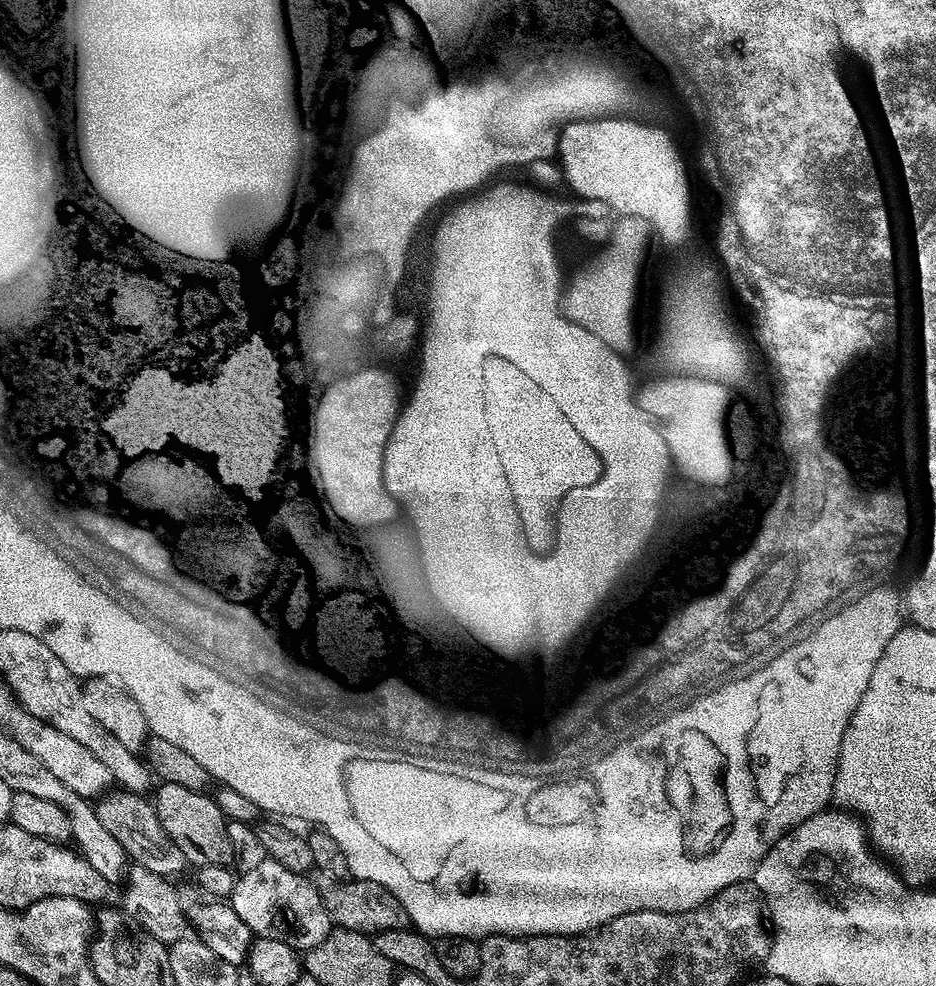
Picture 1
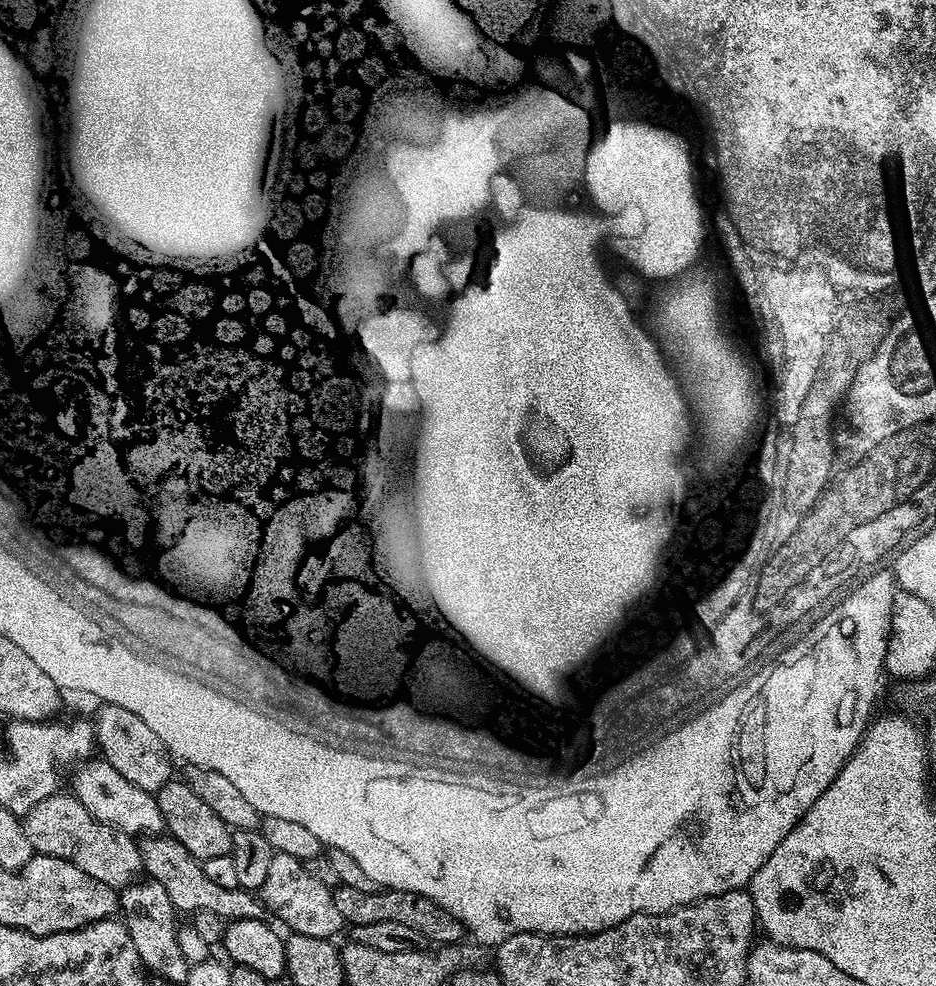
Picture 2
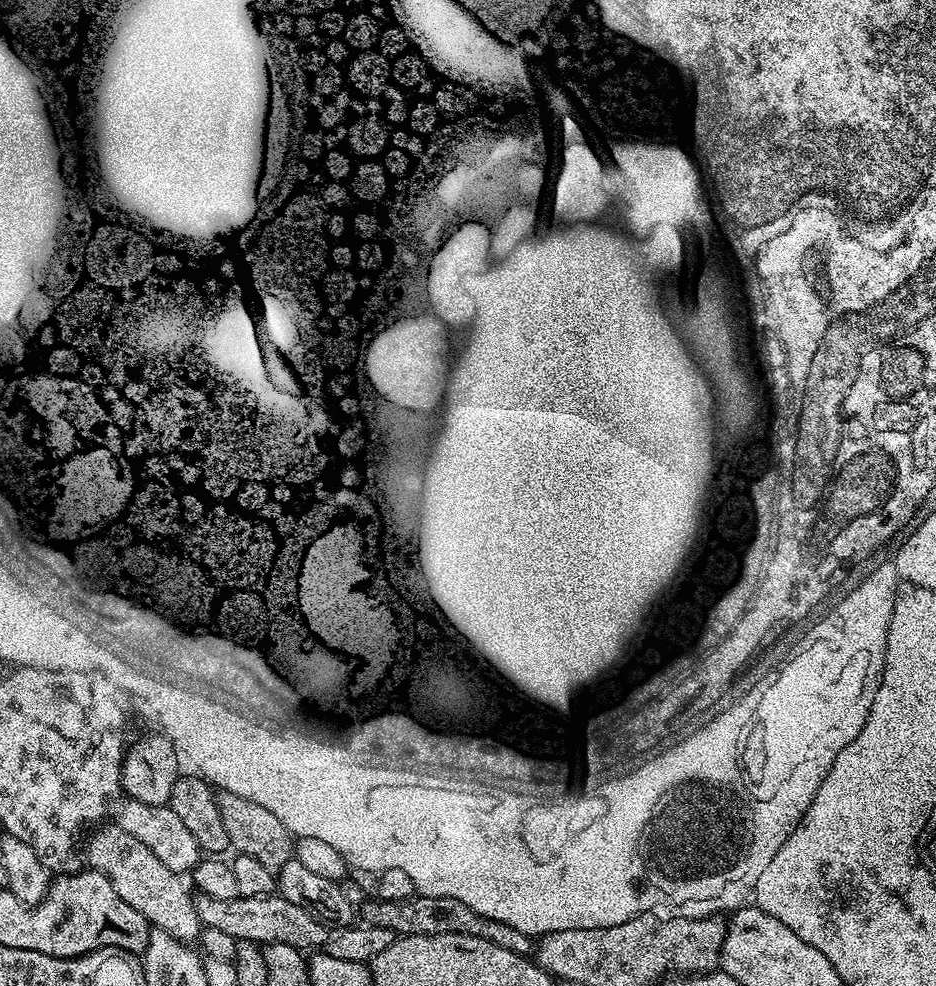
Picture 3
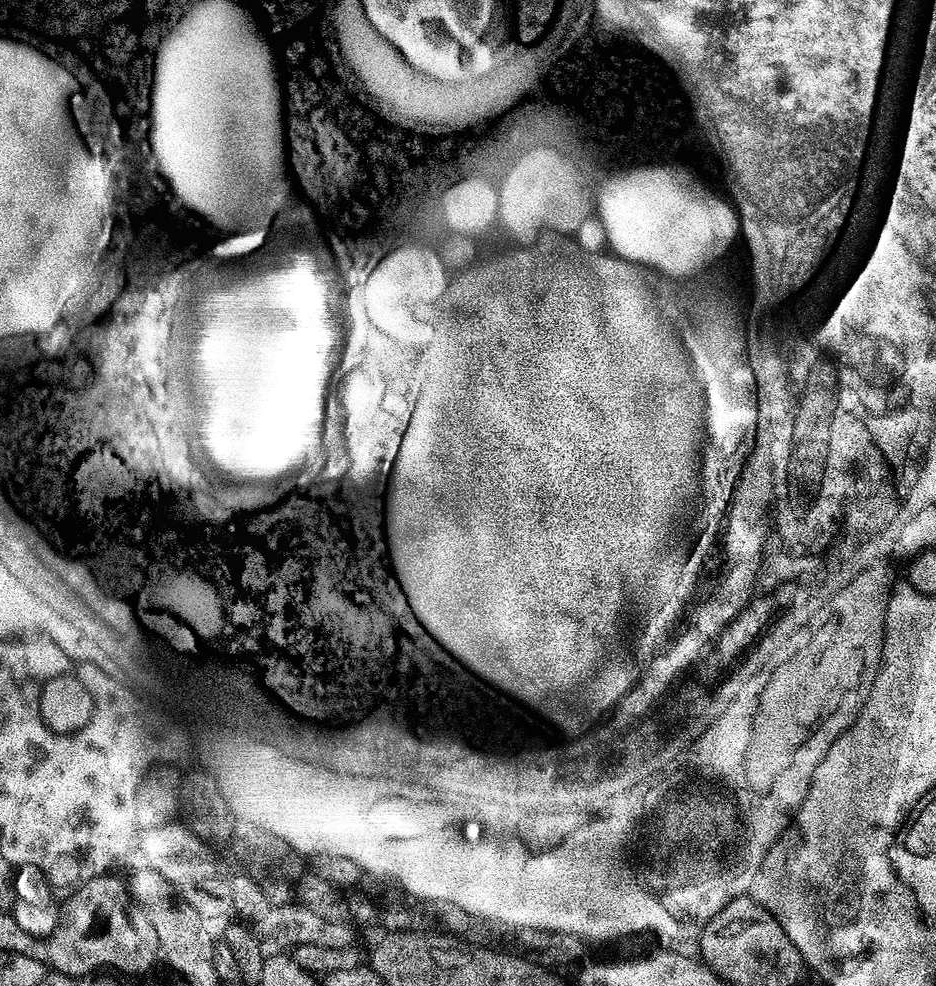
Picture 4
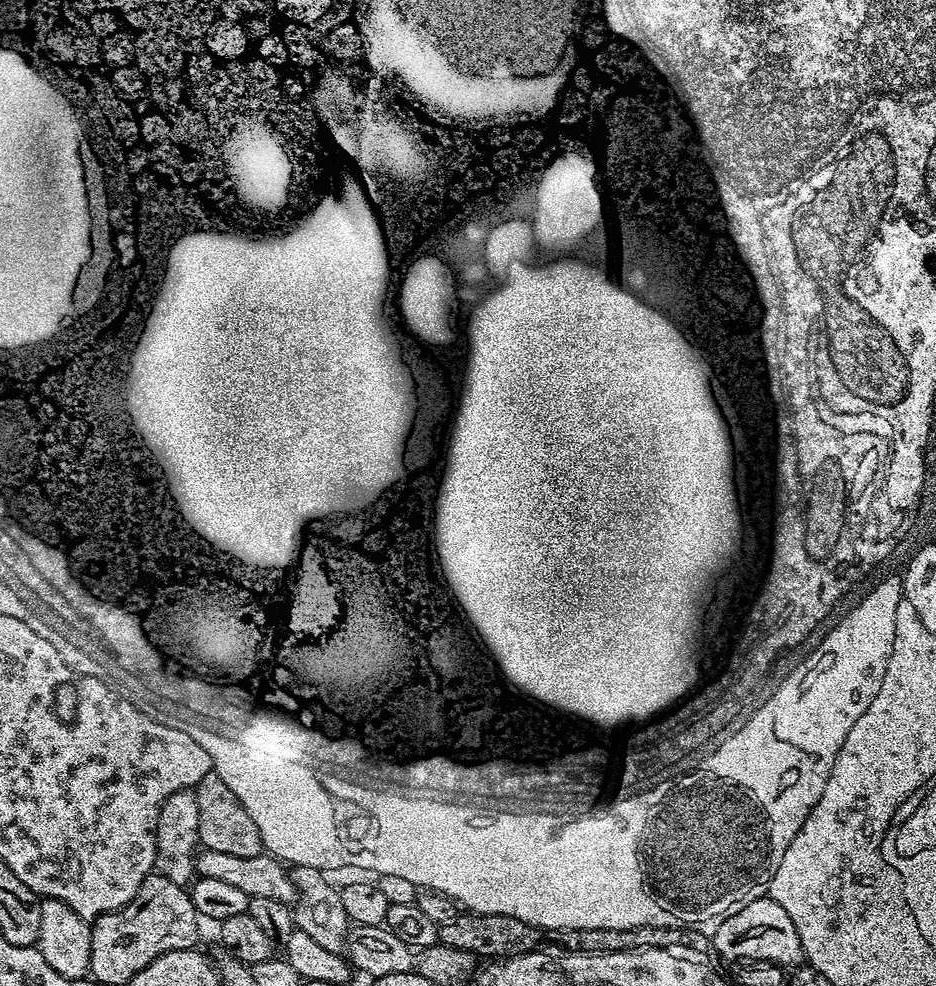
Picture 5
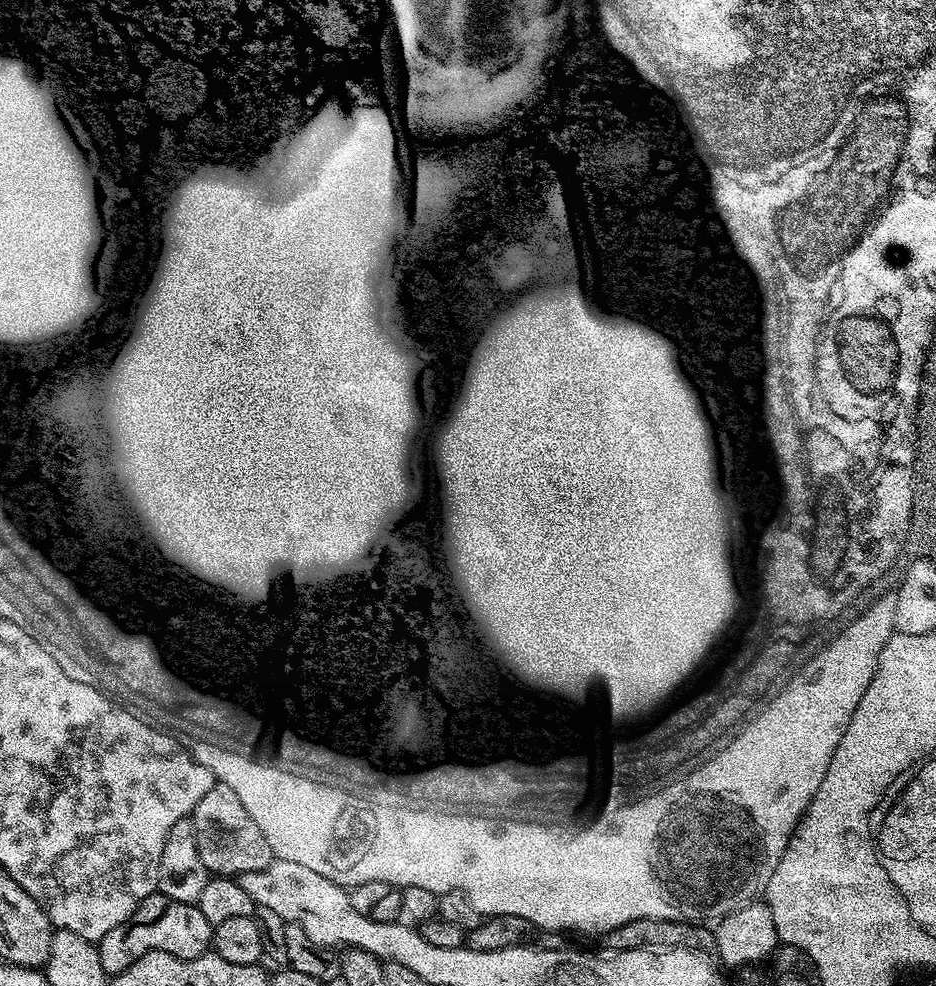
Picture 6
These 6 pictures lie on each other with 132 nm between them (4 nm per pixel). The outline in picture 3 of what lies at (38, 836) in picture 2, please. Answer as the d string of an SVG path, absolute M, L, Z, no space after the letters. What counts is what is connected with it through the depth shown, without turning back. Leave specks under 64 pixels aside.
M115 822L109 823L109 828L104 827L97 827L93 831L97 832L88 840L87 867L112 881L114 890L118 890L118 898L134 906L138 914L148 919L152 928L166 930L166 934L185 942L199 941L202 925L185 877L170 870L170 866L165 866L147 846L142 846L138 838L126 834L126 830L119 828Z

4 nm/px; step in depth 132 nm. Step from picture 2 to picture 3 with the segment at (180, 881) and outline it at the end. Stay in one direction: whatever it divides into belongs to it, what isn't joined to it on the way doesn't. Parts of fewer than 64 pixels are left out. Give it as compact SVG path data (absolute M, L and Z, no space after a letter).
M283 894L269 896L234 897L233 900L219 900L209 896L195 897L198 918L203 927L213 927L230 935L237 942L249 940L252 944L285 944L301 950L323 949L330 928L323 920L315 920L302 906L294 906Z

